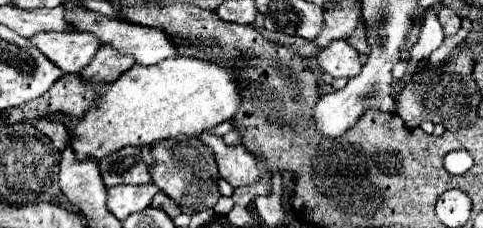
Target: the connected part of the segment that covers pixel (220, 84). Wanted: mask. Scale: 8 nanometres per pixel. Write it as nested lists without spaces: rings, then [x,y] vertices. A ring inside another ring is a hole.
[[[169,58],[169,60],[163,60],[163,62],[153,64],[153,66],[135,64],[135,66],[129,68],[125,74],[121,74],[113,84],[109,84],[107,90],[105,90],[105,94],[101,96],[101,102],[97,102],[97,106],[93,106],[93,108],[69,130],[71,148],[73,148],[73,152],[77,154],[77,158],[81,158],[81,160],[85,160],[85,158],[101,160],[101,158],[109,156],[111,152],[121,150],[121,148],[125,148],[125,146],[155,146],[157,142],[177,138],[179,134],[183,134],[183,136],[197,136],[197,134],[201,134],[203,130],[211,130],[211,128],[215,128],[217,124],[229,120],[229,118],[237,112],[237,108],[239,108],[241,96],[239,96],[239,86],[237,86],[235,74],[237,74],[237,68],[229,68],[229,66],[223,66],[223,64],[211,64],[211,62],[203,62],[203,60],[195,60],[195,58]]]

